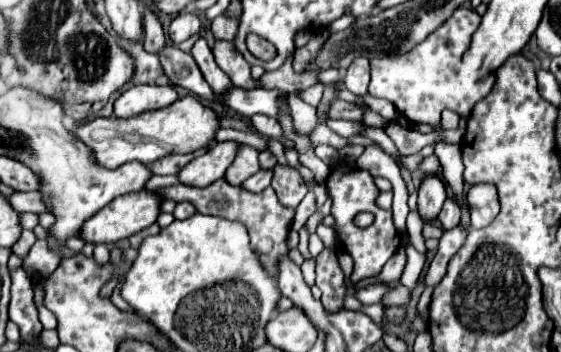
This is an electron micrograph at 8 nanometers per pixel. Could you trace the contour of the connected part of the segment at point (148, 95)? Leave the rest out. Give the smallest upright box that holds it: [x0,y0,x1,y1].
[114,86,178,118]

